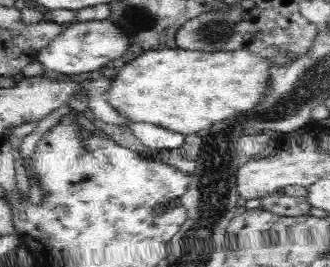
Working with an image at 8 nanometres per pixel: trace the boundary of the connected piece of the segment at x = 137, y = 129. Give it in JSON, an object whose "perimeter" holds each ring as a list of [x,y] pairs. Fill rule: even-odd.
{"perimeter":[[[144,122],[128,123],[128,127],[150,150],[179,150],[184,144],[185,136],[164,127]]]}

